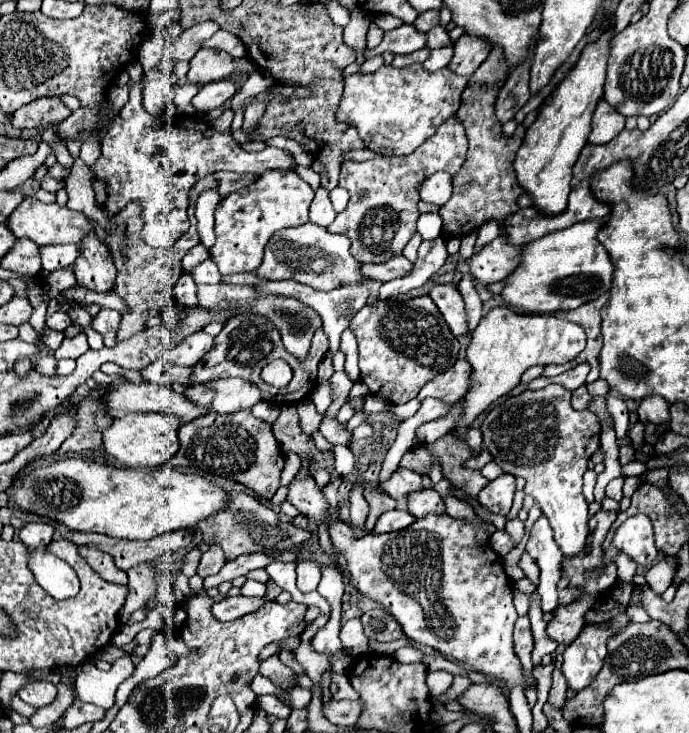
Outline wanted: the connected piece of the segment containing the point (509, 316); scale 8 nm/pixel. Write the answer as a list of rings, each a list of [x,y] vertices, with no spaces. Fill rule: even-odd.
[[[505,306],[493,308],[489,314],[483,316],[467,348],[467,362],[471,364],[471,382],[461,402],[461,416],[451,434],[465,440],[473,420],[501,396],[507,396],[521,382],[521,376],[527,368],[535,364],[571,362],[585,348],[585,338],[587,336],[581,326],[577,326],[575,322],[561,320],[554,314],[517,314]]]

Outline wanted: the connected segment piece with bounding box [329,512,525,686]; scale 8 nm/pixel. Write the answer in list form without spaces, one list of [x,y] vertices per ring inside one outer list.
[[[427,514],[411,526],[389,534],[365,534],[357,538],[353,528],[335,520],[329,526],[331,542],[345,554],[351,586],[363,596],[385,606],[403,626],[405,636],[417,644],[431,646],[443,656],[463,662],[469,670],[503,678],[509,686],[523,684],[523,670],[513,652],[513,624],[517,612],[513,606],[511,580],[503,570],[501,556],[491,548],[489,534],[483,526],[451,518],[449,514]]]

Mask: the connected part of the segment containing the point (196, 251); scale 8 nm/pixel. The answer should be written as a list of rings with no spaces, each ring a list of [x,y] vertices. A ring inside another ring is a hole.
[[[197,244],[195,248],[191,248],[187,254],[185,254],[185,258],[181,260],[181,264],[183,264],[183,270],[185,272],[191,272],[195,266],[199,266],[203,260],[207,260],[209,258],[209,252],[207,252],[207,248],[203,246],[203,244]]]

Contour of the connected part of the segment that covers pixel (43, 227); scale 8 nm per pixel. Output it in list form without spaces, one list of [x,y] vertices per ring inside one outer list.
[[[25,198],[25,202],[21,202],[7,218],[7,226],[15,234],[15,238],[33,240],[39,246],[79,244],[81,238],[93,230],[93,226],[87,222],[87,216],[83,212],[73,212],[67,206],[59,206],[59,204],[43,204],[37,198]]]

